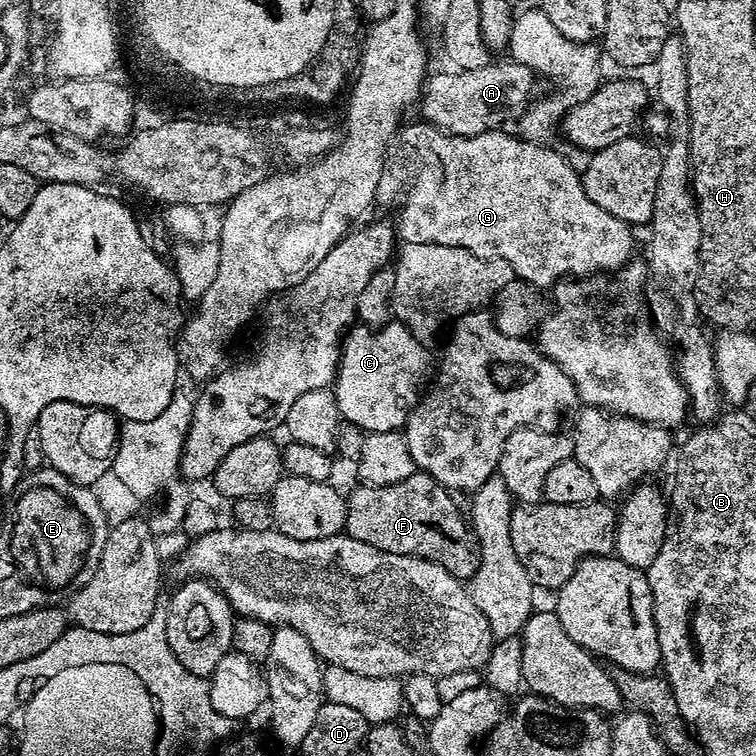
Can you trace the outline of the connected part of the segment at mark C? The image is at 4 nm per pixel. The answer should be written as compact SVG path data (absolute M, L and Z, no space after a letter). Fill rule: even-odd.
M401 321L375 328L355 325L343 339L334 381L341 417L367 433L399 431L419 403L430 362L427 350L427 345Z

